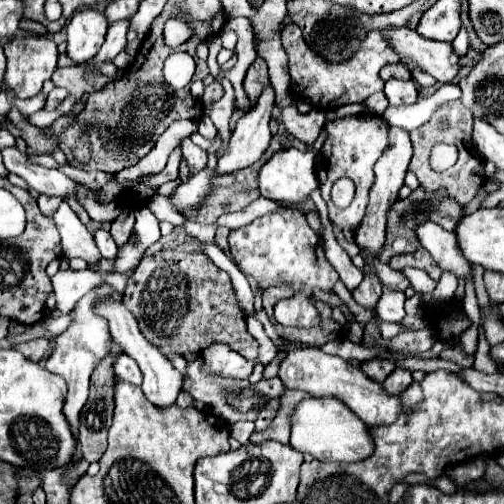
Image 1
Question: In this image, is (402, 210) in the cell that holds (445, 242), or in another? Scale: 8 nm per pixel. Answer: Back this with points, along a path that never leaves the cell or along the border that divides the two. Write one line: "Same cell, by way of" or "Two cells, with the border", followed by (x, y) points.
Two cells, with the border (420, 246), (415, 231), (422, 222), (431, 220), (447, 231), (455, 231)

